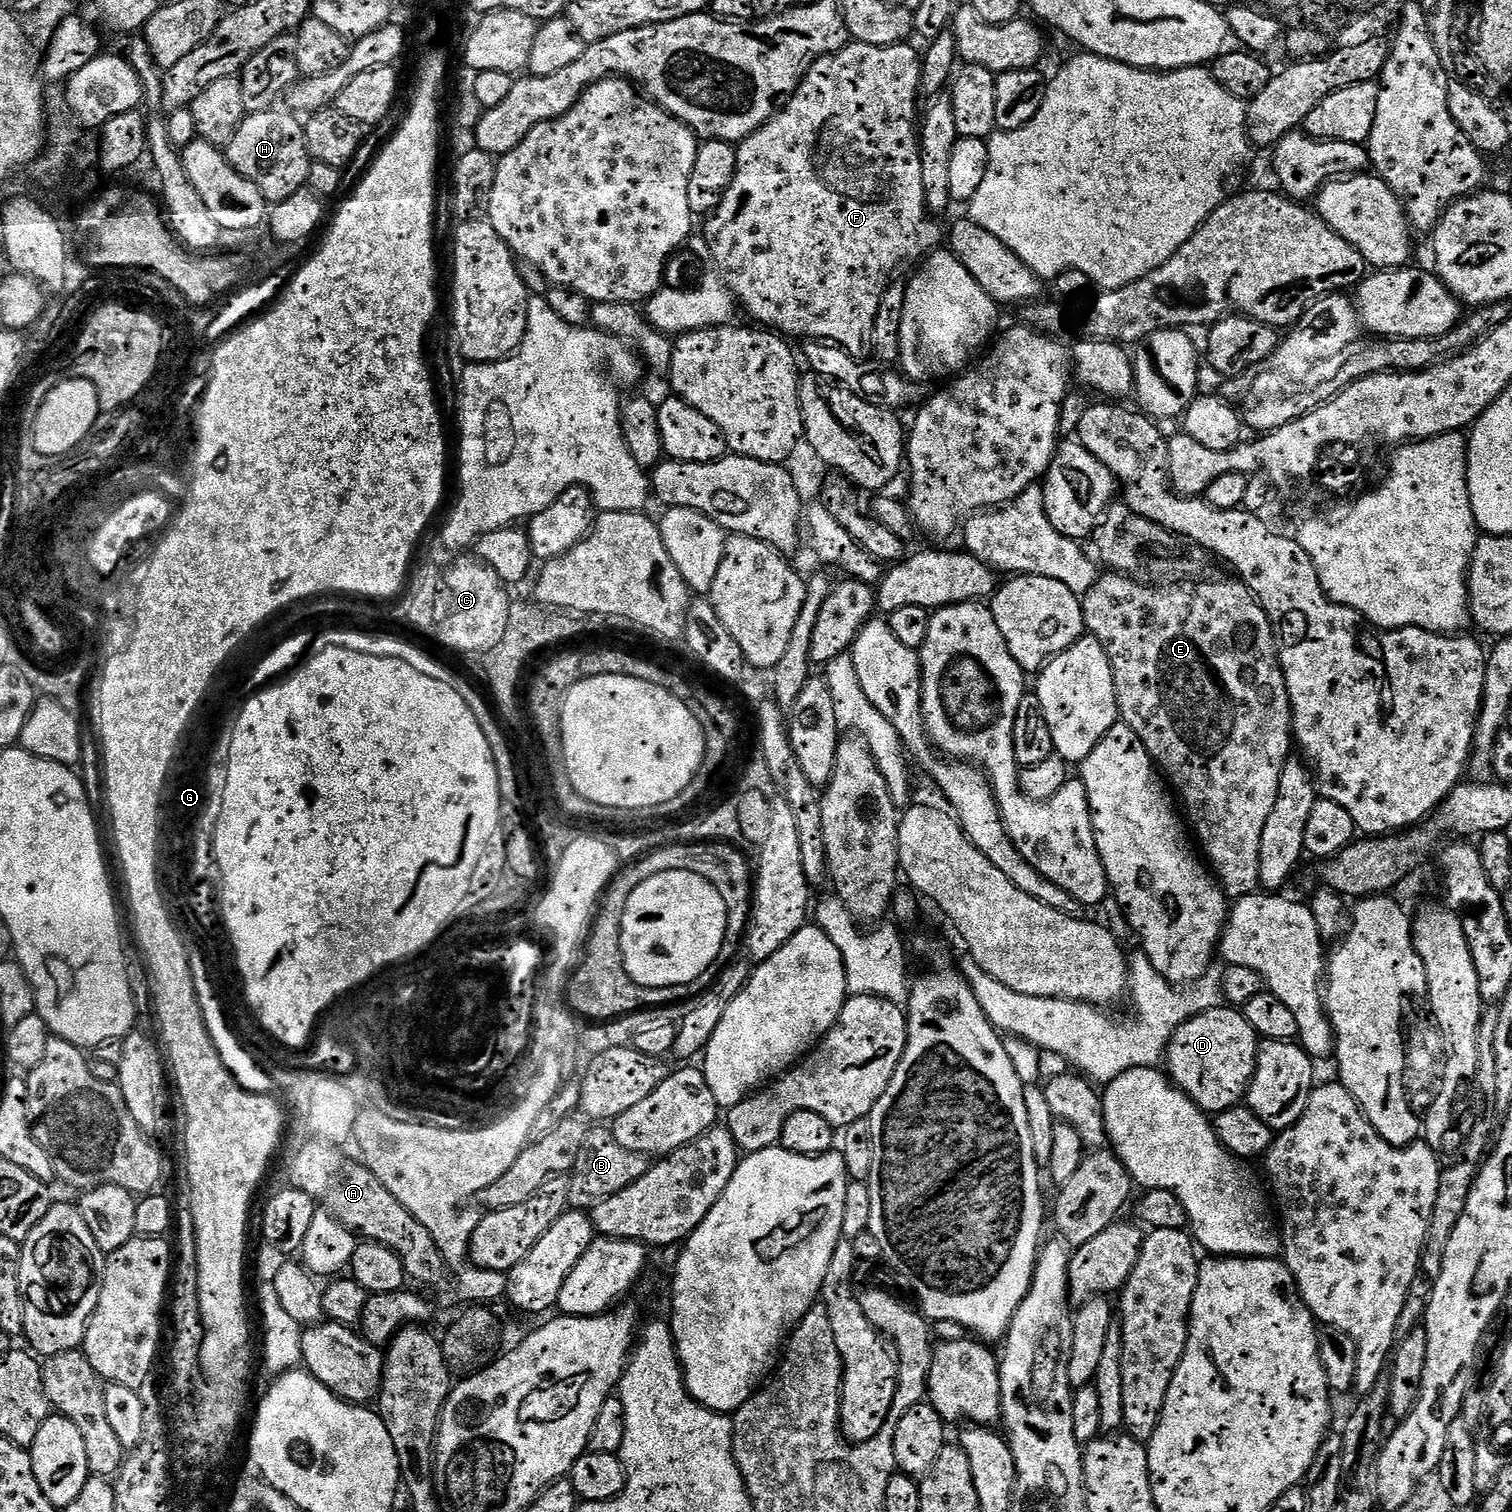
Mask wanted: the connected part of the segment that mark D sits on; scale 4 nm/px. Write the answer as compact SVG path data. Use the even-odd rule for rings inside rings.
M1221 1006L1206 1010L1178 1026L1170 1038L1168 1049L1164 1051L1162 1064L1168 1079L1177 1088L1182 1089L1205 1114L1215 1114L1237 1107L1247 1097L1248 1084L1256 1073L1256 1053L1260 1051L1260 1046L1254 1026L1246 1022L1243 1011L1236 1006Z

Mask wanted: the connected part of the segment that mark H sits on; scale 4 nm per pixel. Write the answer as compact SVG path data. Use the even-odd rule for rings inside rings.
M291 111L249 112L226 145L228 165L242 178L254 182L269 205L290 198L308 183L313 159L308 155L305 125Z

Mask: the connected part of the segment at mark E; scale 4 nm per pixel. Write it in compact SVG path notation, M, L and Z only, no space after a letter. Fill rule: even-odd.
M1113 570L1105 573L1105 576L1104 573L1097 575L1092 589L1083 593L1084 626L1091 636L1098 638L1098 642L1102 642L1102 650L1106 650L1110 658L1120 720L1126 726L1130 726L1130 730L1134 730L1138 738L1142 738L1146 750L1152 755L1152 763L1162 773L1163 779L1170 785L1171 791L1175 793L1178 800L1180 795L1179 803L1181 805L1184 803L1188 807L1187 819L1190 821L1195 843L1196 840L1200 843L1199 851L1210 865L1220 887L1224 889L1225 896L1229 898L1251 896L1257 891L1260 883L1258 846L1262 842L1262 830L1266 827L1266 818L1270 818L1270 810L1274 810L1274 802L1278 798L1282 770L1290 759L1288 751L1293 751L1294 748L1292 708L1284 685L1284 675L1281 674L1280 666L1276 663L1276 644L1272 639L1270 622L1262 606L1252 595L1252 591L1239 582L1233 582L1233 584L1181 582L1169 583L1167 586L1153 586L1151 583L1141 583L1137 579Z

